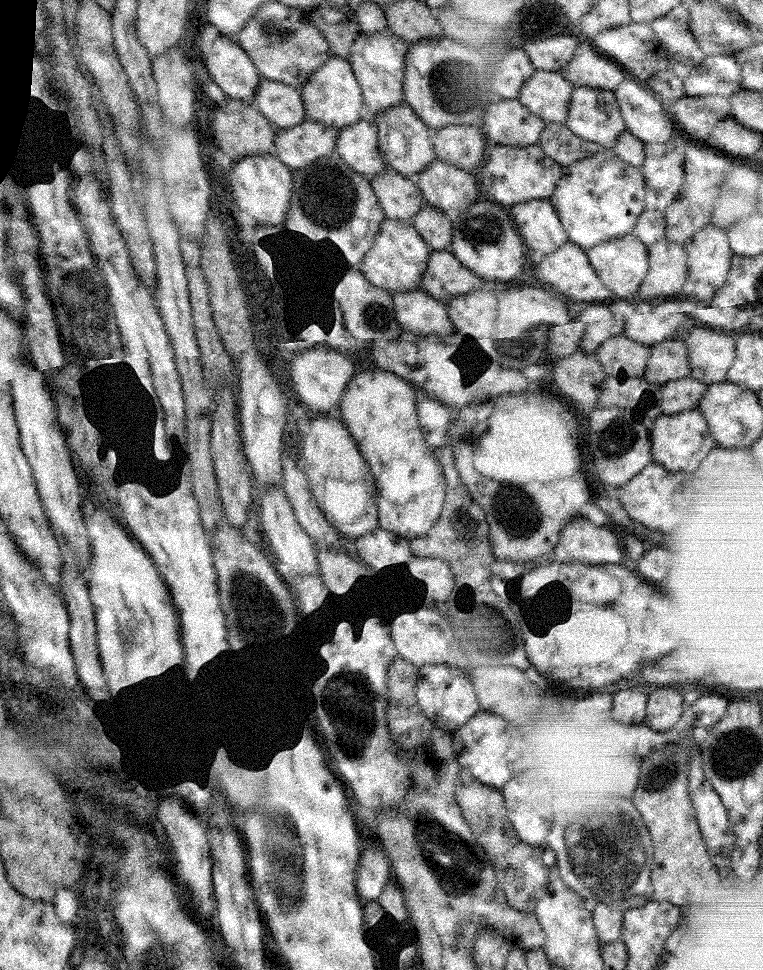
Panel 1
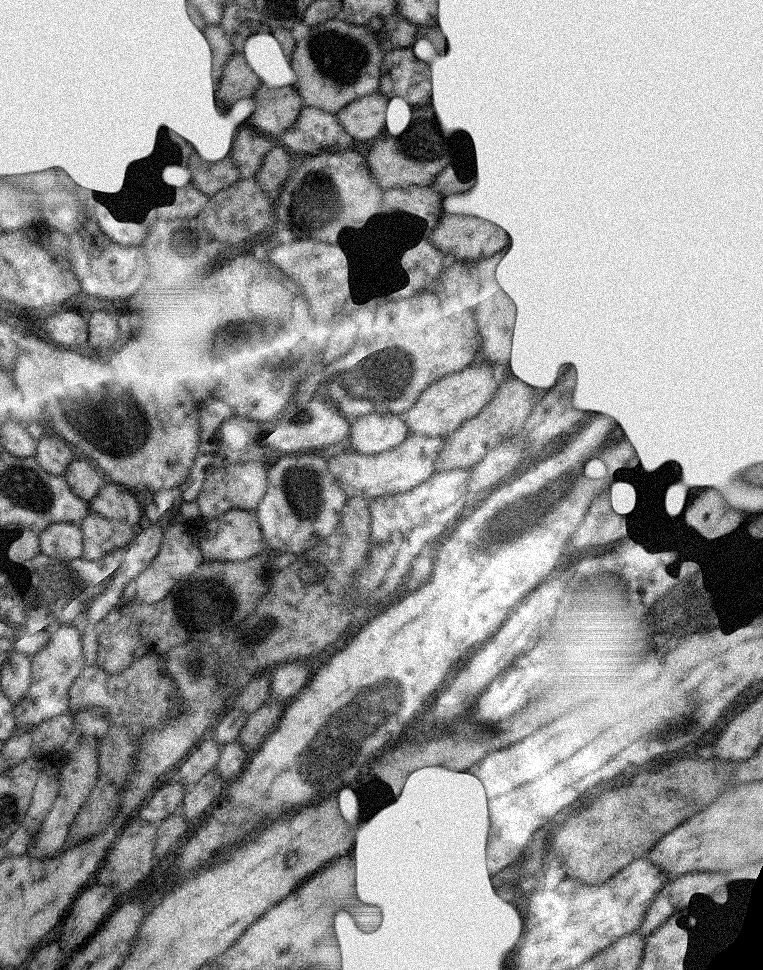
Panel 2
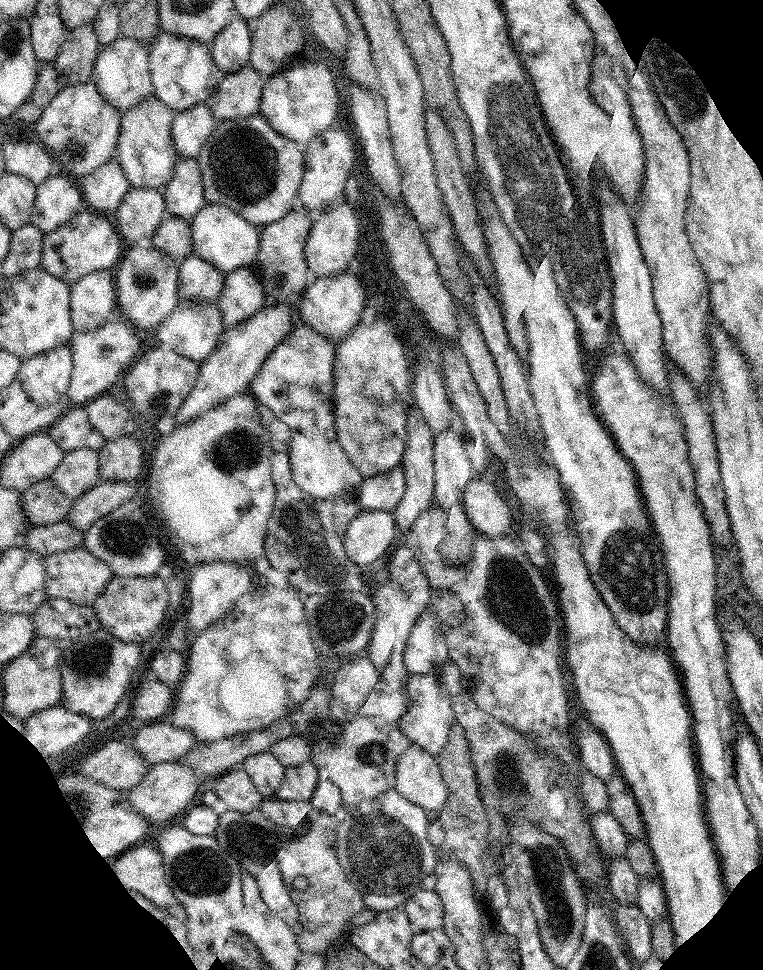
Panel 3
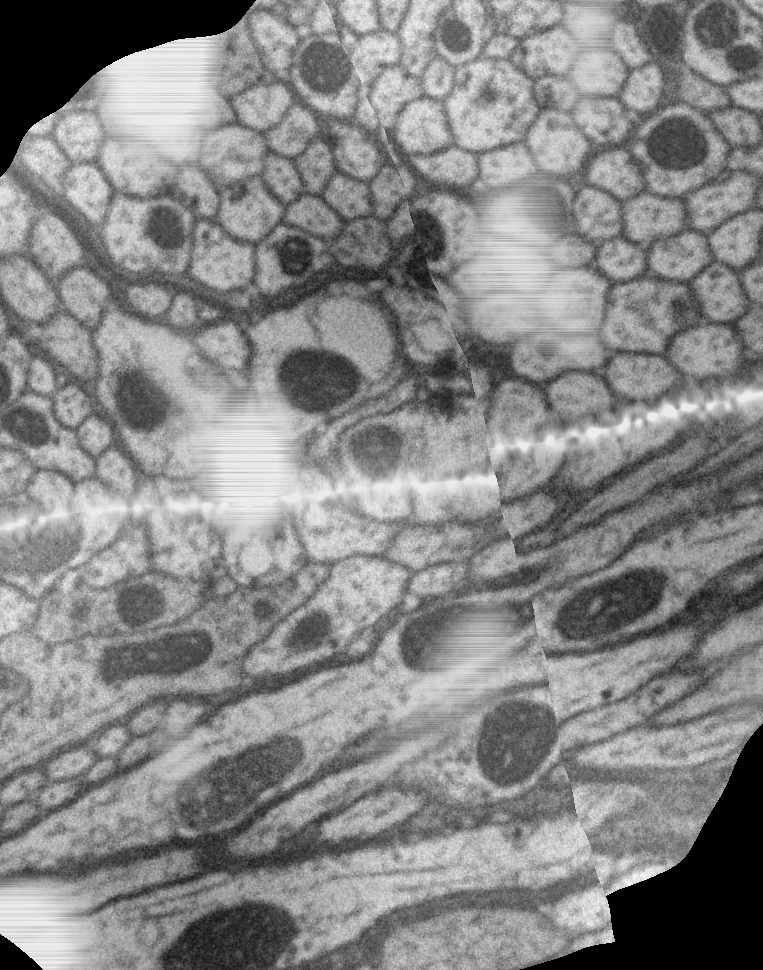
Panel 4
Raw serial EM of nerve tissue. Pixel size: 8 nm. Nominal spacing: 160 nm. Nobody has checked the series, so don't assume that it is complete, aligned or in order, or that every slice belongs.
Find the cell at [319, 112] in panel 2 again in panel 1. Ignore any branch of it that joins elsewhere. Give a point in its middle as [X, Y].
[567, 271]

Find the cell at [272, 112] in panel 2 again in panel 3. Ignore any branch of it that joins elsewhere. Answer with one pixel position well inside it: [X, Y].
[45, 378]

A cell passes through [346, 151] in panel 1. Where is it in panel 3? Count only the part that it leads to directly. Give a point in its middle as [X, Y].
[191, 130]

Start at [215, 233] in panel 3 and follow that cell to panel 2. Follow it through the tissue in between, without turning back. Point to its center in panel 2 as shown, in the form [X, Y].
[471, 226]

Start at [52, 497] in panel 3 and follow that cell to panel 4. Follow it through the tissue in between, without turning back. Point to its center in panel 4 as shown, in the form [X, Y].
[316, 165]

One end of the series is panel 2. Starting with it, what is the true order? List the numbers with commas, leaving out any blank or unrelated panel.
2, 4, 1, 3

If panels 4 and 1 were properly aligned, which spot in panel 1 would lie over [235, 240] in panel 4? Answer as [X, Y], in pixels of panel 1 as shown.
[675, 476]

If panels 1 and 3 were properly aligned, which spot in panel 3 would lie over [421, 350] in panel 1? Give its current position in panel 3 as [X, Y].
[234, 358]

